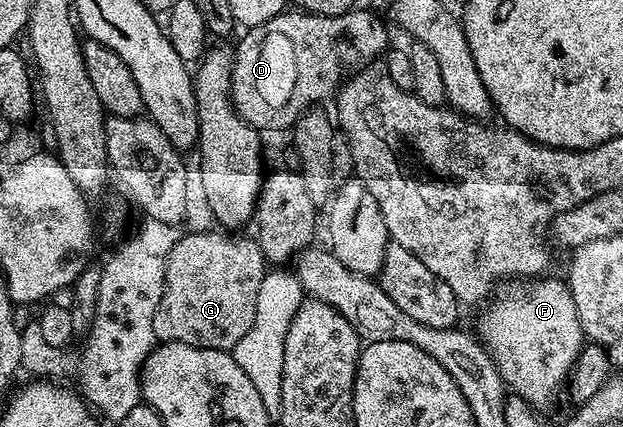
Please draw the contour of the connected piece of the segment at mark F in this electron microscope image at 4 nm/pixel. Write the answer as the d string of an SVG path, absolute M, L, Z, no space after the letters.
M508 280L494 294L495 305L488 304L480 315L477 328L477 336L495 361L503 384L536 411L549 408L559 392L564 392L585 344L570 288L562 280L546 281Z

